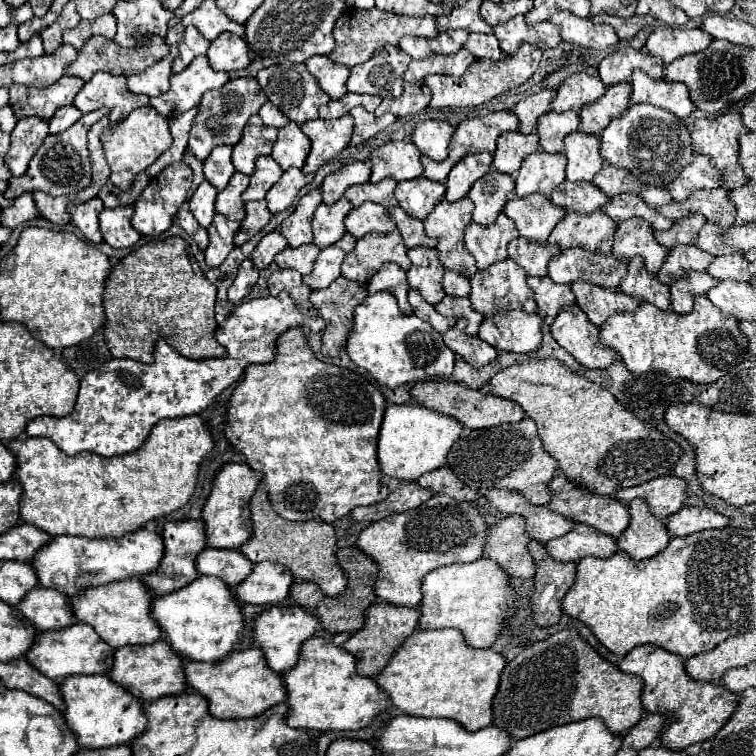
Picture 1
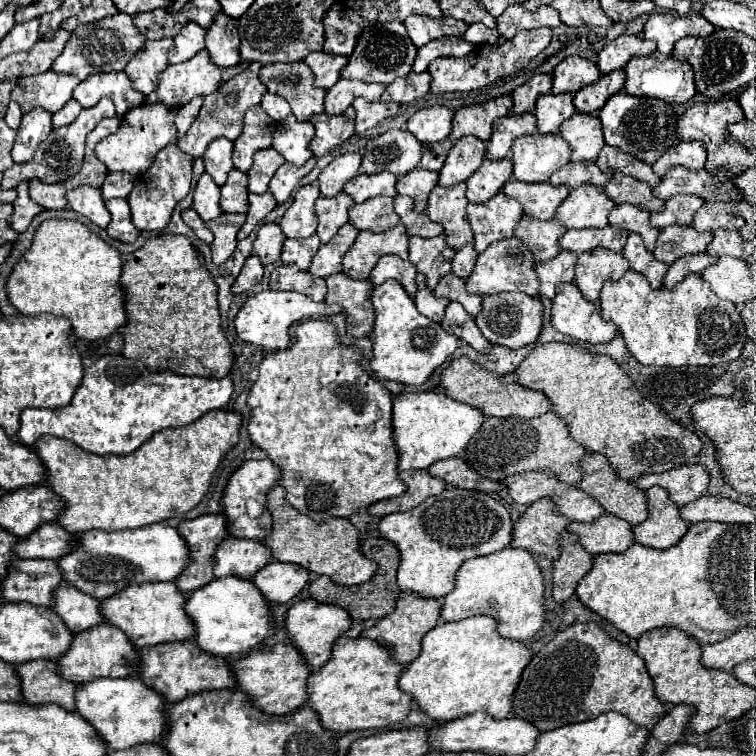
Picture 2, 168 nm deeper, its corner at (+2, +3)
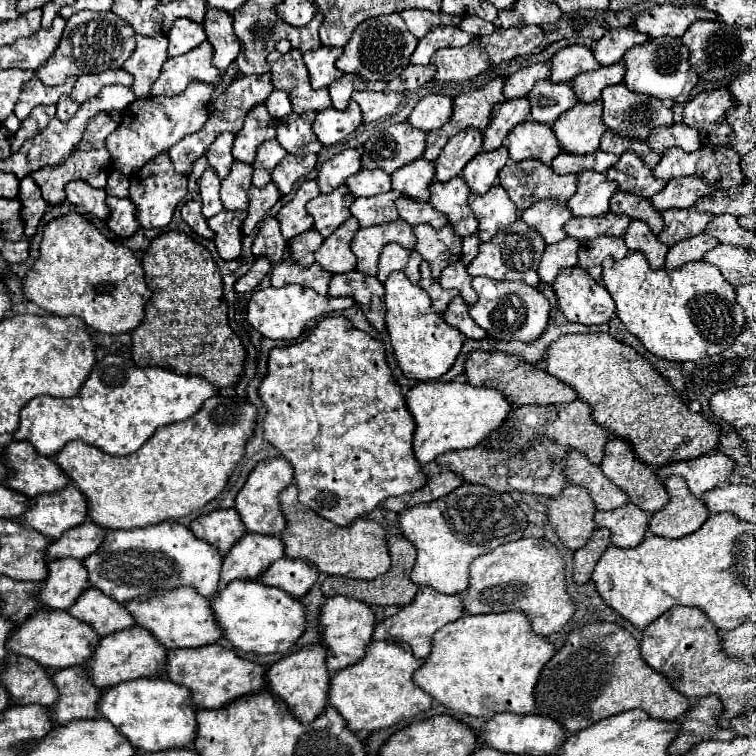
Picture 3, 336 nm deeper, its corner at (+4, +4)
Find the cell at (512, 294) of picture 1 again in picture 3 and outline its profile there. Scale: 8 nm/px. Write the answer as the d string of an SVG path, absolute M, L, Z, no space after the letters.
M517 219L515 223L511 223L511 227L499 231L499 235L495 235L491 241L481 243L479 255L471 261L467 271L473 277L481 275L481 277L497 279L497 281L525 281L527 285L537 287L539 285L537 267L539 267L543 249L545 249L543 237L535 229L527 227L527 223Z

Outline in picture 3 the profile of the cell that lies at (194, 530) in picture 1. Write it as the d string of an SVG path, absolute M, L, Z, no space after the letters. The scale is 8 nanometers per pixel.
M217 509L209 515L201 515L189 527L199 539L217 547L221 555L227 555L229 549L247 533L235 509Z

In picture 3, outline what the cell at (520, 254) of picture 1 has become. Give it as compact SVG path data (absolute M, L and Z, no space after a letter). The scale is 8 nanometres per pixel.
M545 199L545 201L539 201L535 205L531 205L529 209L523 211L521 219L533 227L535 231L539 231L545 239L547 245L551 243L557 243L561 239L565 239L565 231L563 231L563 225L571 219L571 211L567 205L559 203L557 199Z

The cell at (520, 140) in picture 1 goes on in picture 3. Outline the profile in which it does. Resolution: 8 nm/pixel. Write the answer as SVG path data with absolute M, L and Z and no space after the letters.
M509 99L503 103L497 103L491 111L491 121L483 133L483 149L495 151L503 145L507 133L527 121L529 117L529 101L527 99Z

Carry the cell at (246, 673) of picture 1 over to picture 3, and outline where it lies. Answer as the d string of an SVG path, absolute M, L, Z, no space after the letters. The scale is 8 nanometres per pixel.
M305 645L301 651L287 655L273 663L267 671L267 683L269 691L279 695L295 713L295 717L301 723L311 723L325 711L327 703L327 691L329 691L331 673L327 669L327 649L323 645Z

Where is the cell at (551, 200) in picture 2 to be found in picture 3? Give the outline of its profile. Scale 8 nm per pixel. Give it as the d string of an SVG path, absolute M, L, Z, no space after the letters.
M523 159L519 163L509 161L499 171L499 181L517 209L527 209L547 197L567 203L577 189L577 175L555 175L549 165L537 159Z

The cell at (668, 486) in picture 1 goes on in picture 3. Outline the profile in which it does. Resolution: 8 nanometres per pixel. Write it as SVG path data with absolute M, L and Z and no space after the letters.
M713 451L713 455L701 455L697 459L689 459L689 461L677 461L677 463L669 463L661 469L657 469L657 475L661 479L671 477L671 475L679 475L687 481L691 493L695 497L701 497L705 491L711 491L715 487L721 487L723 483L729 481L729 475L733 471L733 459Z

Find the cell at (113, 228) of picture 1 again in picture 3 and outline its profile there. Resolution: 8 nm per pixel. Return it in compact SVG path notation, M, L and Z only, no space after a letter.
M107 197L107 205L111 209L111 217L107 219L109 229L117 235L117 237L129 237L139 229L139 221L137 221L137 211L135 205L131 203L131 199L119 199L119 197Z

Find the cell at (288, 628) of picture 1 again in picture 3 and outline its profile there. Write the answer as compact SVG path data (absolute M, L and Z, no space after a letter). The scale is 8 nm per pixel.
M331 597L323 605L321 627L323 627L323 643L327 645L327 649L331 649L331 653L327 657L327 667L331 673L335 673L335 671L341 671L363 659L365 649L373 637L375 613L363 601L349 599L349 597Z

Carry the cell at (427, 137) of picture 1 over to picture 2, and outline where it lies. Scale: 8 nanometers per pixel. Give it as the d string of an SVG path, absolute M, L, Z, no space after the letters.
M443 106L423 108L409 118L407 130L421 144L435 144L451 134L451 120L453 120L453 112L449 108Z

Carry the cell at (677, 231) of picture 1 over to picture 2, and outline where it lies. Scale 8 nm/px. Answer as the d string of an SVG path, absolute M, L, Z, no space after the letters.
M679 194L673 196L671 200L665 202L665 210L651 214L651 224L657 230L663 230L667 226L691 226L693 224L693 216L695 212L703 206L703 200L697 196L687 196L687 194Z

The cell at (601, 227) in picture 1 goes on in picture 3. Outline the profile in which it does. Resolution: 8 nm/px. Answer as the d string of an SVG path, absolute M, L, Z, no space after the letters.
M583 171L577 175L577 193L567 201L575 217L599 217L609 211L609 199L617 191L617 183L609 181L605 173Z

